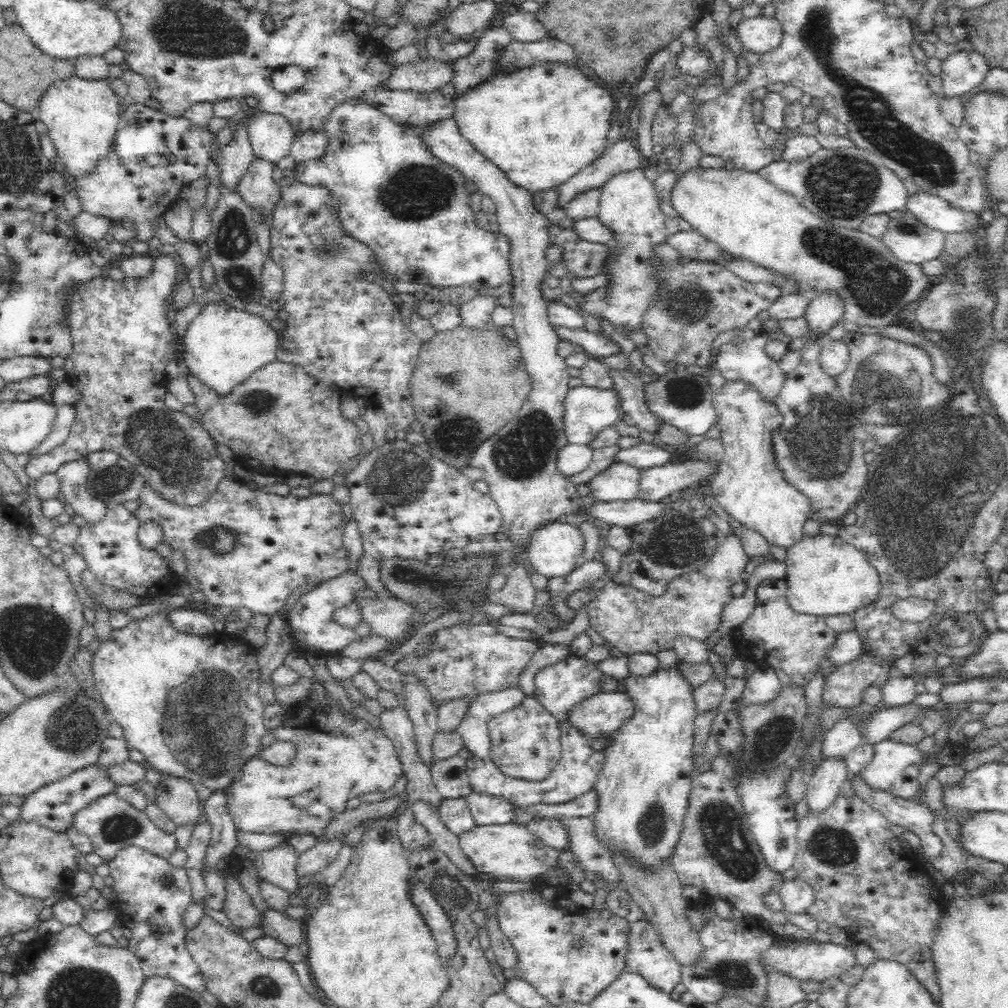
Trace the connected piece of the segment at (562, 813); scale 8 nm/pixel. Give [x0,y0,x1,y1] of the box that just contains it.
[523,789,600,817]

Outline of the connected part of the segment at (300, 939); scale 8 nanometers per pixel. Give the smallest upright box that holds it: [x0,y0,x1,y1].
[264,909,305,947]

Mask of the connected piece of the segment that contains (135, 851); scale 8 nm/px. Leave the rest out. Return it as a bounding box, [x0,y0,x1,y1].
[106,846,208,991]

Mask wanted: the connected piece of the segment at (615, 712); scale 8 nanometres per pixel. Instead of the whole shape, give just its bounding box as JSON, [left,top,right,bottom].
[569,689,632,740]

